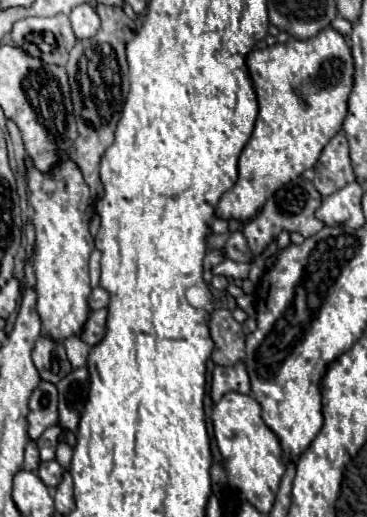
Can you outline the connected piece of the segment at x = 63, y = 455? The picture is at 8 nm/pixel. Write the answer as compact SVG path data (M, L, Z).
M59 442L59 446L57 446L57 462L67 470L69 468L69 460L71 460L71 456L73 456L73 450L69 448L69 444L67 442Z

